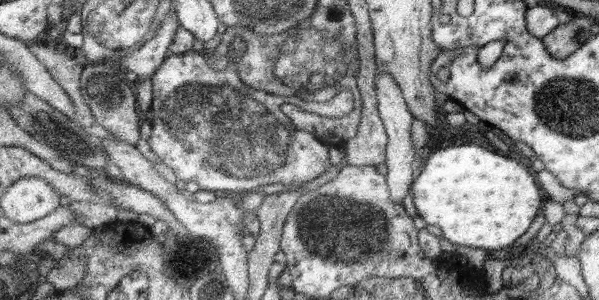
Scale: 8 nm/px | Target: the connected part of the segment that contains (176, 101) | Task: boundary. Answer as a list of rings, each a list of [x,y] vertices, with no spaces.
[[[240,38],[236,39],[226,55],[229,64],[220,71],[215,71],[207,64],[209,55],[203,56],[193,49],[181,54],[170,54],[150,79],[153,89],[151,109],[154,117],[148,144],[158,159],[174,171],[178,180],[185,183],[195,182],[203,191],[246,194],[252,193],[253,189],[261,185],[301,186],[319,178],[330,169],[329,145],[322,143],[312,133],[297,129],[288,115],[287,108],[295,106],[320,118],[342,118],[356,109],[353,92],[349,89],[341,91],[330,101],[318,103],[302,99],[292,93],[288,96],[272,95],[267,91],[250,87],[241,79],[237,70],[239,63],[235,58],[245,51],[246,46],[246,42]]]

